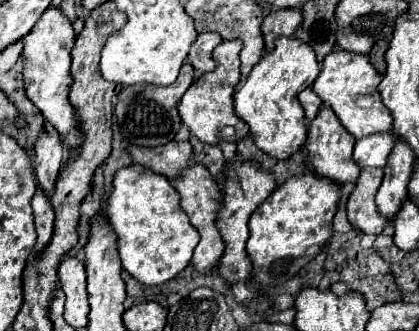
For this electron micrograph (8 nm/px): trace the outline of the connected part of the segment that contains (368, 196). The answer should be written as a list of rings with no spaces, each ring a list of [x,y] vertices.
[[[362,170],[348,198],[348,220],[366,234],[380,234],[388,224],[388,218],[384,218],[374,204],[374,196],[382,184],[382,176],[384,170]]]

